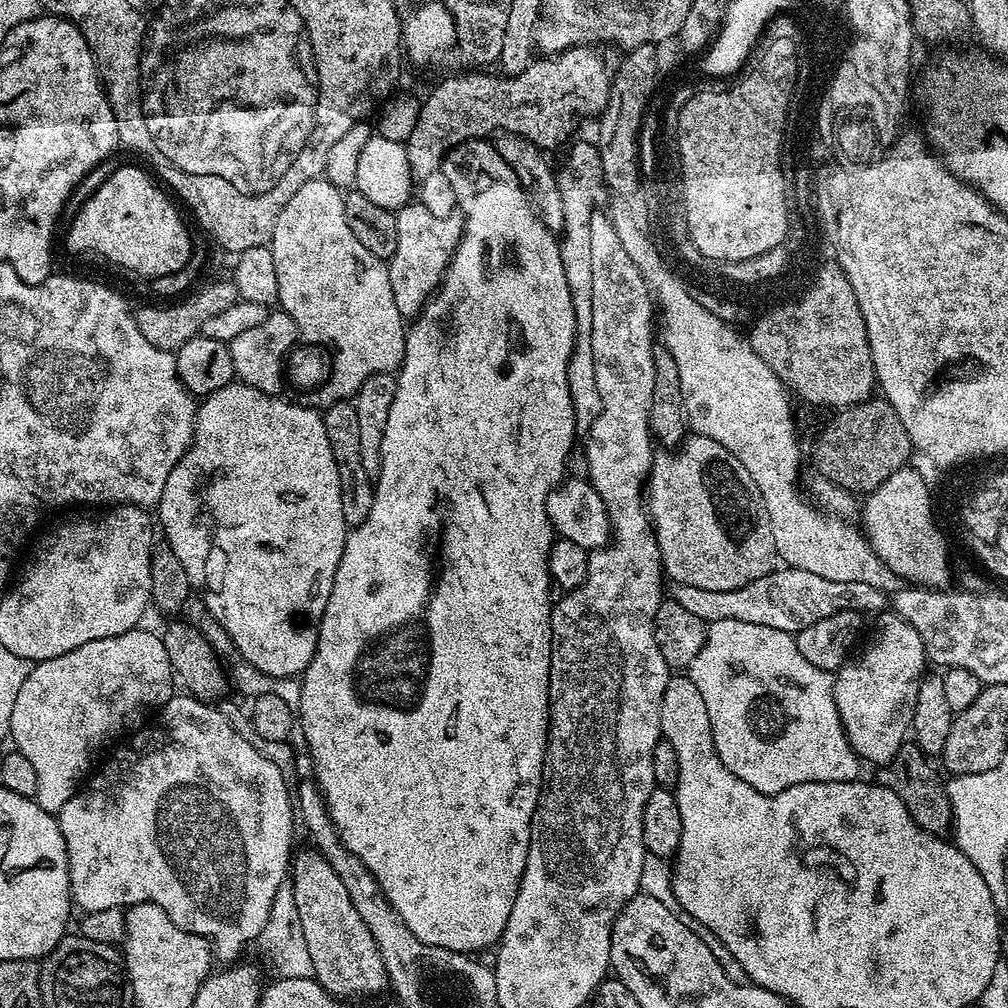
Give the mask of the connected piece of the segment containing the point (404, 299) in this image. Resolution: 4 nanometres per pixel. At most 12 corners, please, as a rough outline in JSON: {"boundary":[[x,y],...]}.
{"boundary":[[419,202],[396,212],[387,261],[400,315],[420,315],[440,287],[464,217]]}

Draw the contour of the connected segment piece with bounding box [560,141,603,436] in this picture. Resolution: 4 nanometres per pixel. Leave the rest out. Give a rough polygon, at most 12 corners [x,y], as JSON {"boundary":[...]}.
{"boundary":[[576,143],[561,187],[560,253],[574,302],[567,364],[576,433],[601,412],[594,374],[590,224],[601,154]]}

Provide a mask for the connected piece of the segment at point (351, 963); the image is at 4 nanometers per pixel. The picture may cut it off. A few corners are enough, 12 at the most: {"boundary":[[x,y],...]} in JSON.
{"boundary":[[313,846],[290,861],[294,903],[329,994],[389,987],[378,946]]}

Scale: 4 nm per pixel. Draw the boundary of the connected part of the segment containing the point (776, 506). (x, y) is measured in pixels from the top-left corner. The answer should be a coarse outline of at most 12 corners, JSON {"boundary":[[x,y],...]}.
{"boundary":[[649,229],[618,238],[664,319],[691,431],[757,483],[777,557],[903,587],[863,535],[805,502],[789,393],[691,297]]}

